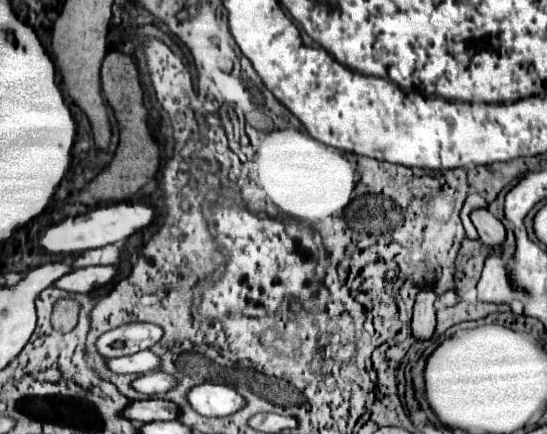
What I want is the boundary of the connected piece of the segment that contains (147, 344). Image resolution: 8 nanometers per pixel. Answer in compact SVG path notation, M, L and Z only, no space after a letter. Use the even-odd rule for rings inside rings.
M131 322L125 326L117 326L105 334L101 334L95 342L97 352L101 352L103 356L109 350L109 358L113 356L127 356L127 354L135 354L141 350L151 348L157 340L161 340L163 330L155 324L147 324L147 322ZM115 342L121 342L121 346L125 346L125 352L121 352L121 348L115 348Z

